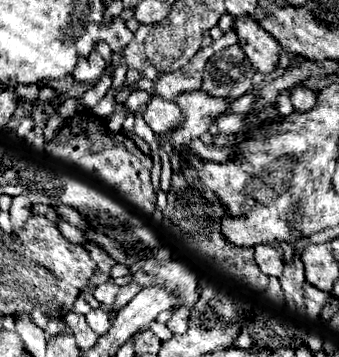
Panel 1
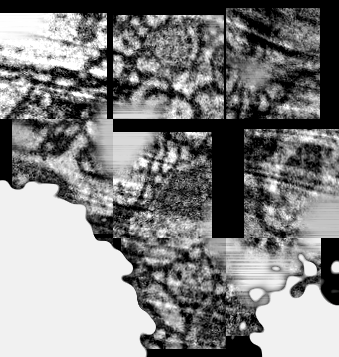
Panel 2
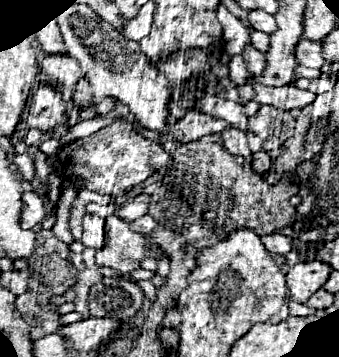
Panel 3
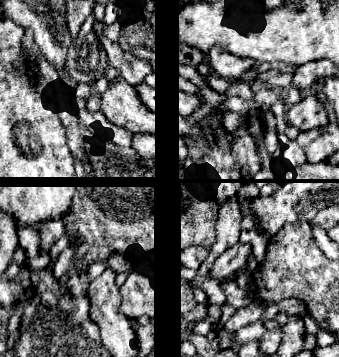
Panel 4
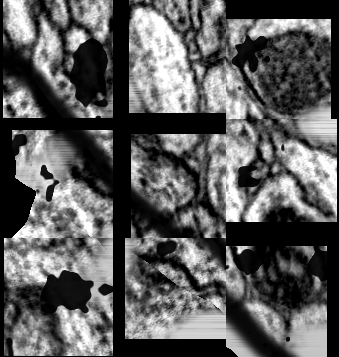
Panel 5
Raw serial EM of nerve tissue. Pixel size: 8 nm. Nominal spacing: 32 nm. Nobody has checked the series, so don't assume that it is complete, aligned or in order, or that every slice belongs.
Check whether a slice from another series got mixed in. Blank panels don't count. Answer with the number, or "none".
5

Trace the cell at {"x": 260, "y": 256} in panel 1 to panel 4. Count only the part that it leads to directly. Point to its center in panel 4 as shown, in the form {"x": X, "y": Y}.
{"x": 51, "y": 232}

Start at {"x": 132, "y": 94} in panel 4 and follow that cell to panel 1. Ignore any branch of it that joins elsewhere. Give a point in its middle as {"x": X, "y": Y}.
{"x": 199, "y": 112}

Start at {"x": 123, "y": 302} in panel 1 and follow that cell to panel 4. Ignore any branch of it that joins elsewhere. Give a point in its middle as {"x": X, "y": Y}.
{"x": 242, "y": 317}

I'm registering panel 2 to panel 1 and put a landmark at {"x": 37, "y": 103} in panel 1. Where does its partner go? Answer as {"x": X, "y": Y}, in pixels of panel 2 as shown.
{"x": 54, "y": 86}

